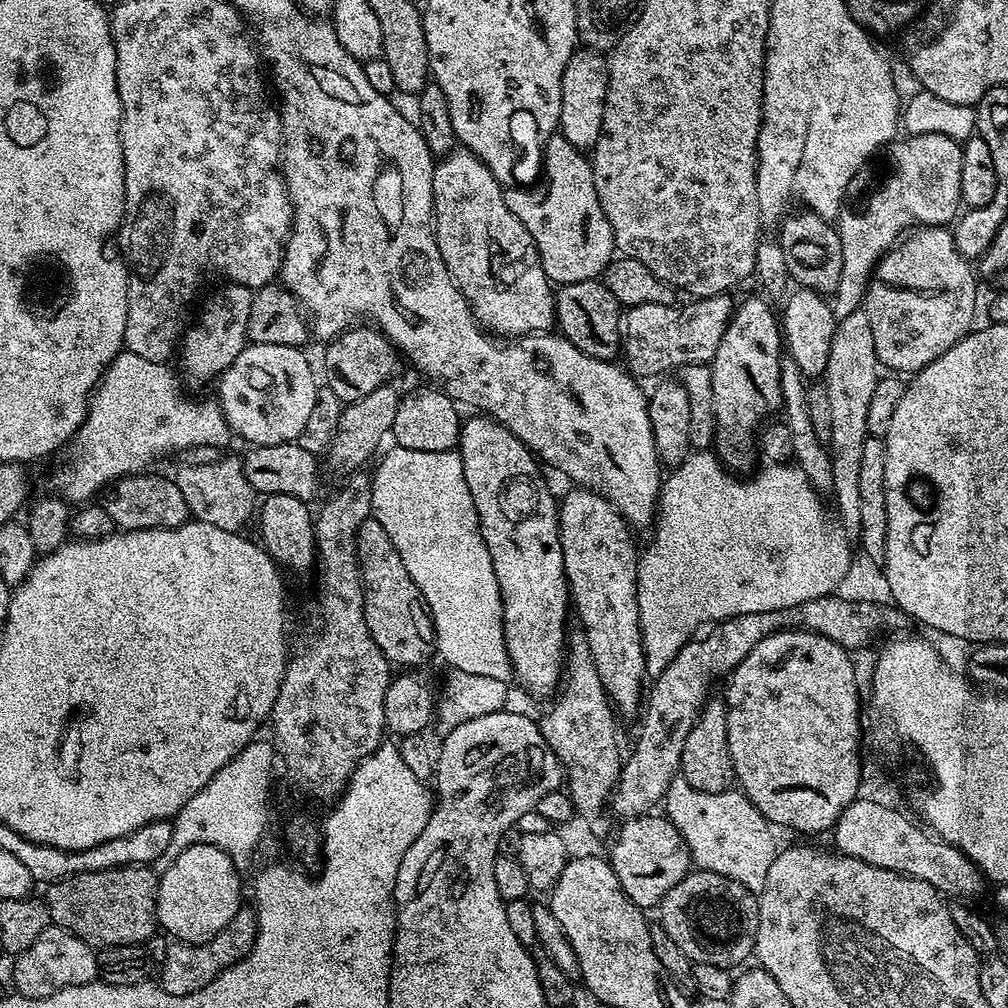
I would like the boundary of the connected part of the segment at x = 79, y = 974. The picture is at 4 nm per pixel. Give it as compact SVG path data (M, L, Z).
M55 926L42 930L42 934L38 934L38 938L34 938L34 946L30 946L24 952L19 953L13 960L16 961L12 964L12 980L16 983L15 991L21 996L30 996L32 998L49 996L63 988L91 984L98 976L97 949L82 938L75 936L72 932Z

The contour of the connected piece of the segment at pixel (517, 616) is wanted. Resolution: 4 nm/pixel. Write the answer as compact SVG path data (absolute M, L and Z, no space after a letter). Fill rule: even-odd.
M472 414L469 420L467 417L461 423L458 451L462 458L462 474L466 474L466 486L470 486L470 498L474 498L480 533L486 542L486 550L490 550L490 562L494 562L494 576L498 578L504 607L504 637L512 675L517 681L520 679L521 686L530 695L551 697L557 691L566 668L564 631L568 628L568 610L570 614L557 497L552 497L532 449L524 445L506 425L487 414Z

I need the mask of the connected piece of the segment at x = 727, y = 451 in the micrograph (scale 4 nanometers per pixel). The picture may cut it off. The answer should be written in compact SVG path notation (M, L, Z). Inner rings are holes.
M760 296L735 305L728 329L710 362L713 384L713 418L716 420L714 452L732 474L753 471L758 456L758 437L764 416L784 407L780 370L782 361L782 324Z

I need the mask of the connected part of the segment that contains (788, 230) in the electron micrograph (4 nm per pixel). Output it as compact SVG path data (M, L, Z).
M807 210L793 211L783 224L778 243L785 254L788 276L796 279L799 287L813 288L821 294L835 294L842 274L842 238L837 225Z

